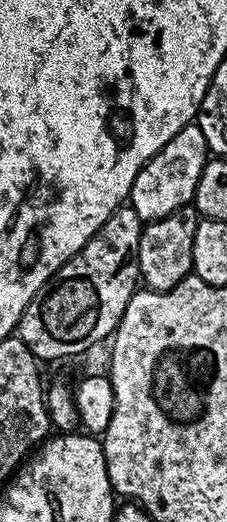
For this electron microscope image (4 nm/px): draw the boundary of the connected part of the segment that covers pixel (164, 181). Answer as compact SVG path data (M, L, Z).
M193 122L178 130L178 134L174 134L174 138L170 138L170 142L154 154L154 158L147 160L134 178L130 207L138 214L140 221L166 218L166 214L189 207L198 190L198 178L202 178L202 170L209 158L206 138L198 125Z

